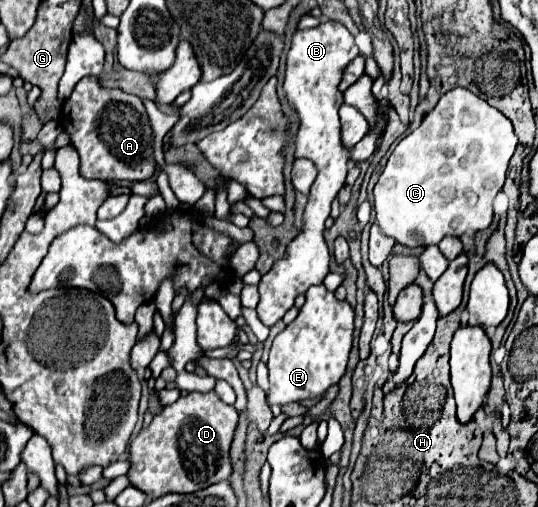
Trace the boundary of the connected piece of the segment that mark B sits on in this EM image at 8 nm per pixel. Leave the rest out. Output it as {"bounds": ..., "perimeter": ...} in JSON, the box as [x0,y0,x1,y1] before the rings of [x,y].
{"bounds":[256,21,358,326],"perimeter":[[[327,21],[323,22],[318,28],[312,30],[298,30],[292,36],[292,46],[288,50],[286,56],[286,78],[284,78],[284,92],[286,92],[286,100],[288,104],[296,110],[298,118],[300,118],[300,128],[296,132],[296,158],[308,158],[316,164],[318,168],[318,176],[310,188],[308,194],[308,204],[304,210],[304,220],[302,220],[302,230],[296,236],[296,240],[292,240],[292,244],[288,244],[284,258],[276,260],[276,264],[270,268],[270,272],[266,272],[258,284],[258,292],[260,292],[260,302],[256,306],[256,312],[260,316],[260,320],[266,326],[274,326],[278,320],[282,320],[282,316],[294,306],[294,300],[298,294],[304,294],[310,286],[320,284],[326,274],[330,272],[330,250],[326,246],[324,240],[324,222],[330,216],[330,204],[336,198],[338,190],[344,186],[346,180],[346,172],[348,172],[348,162],[350,162],[350,152],[342,146],[340,140],[340,120],[338,120],[338,108],[342,106],[342,92],[338,90],[340,78],[342,78],[342,70],[358,56],[358,46],[354,44],[354,36],[346,30],[344,24],[340,22]]]}

